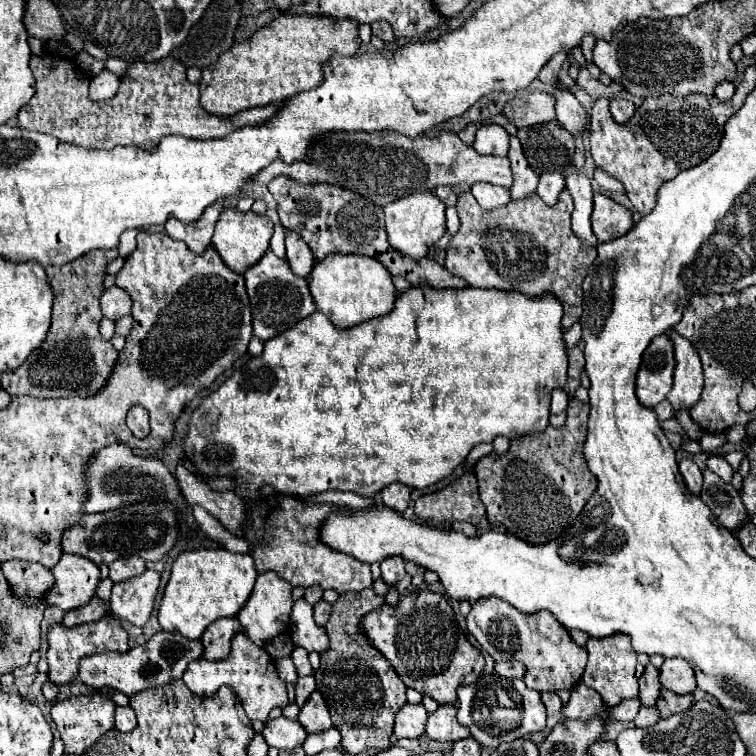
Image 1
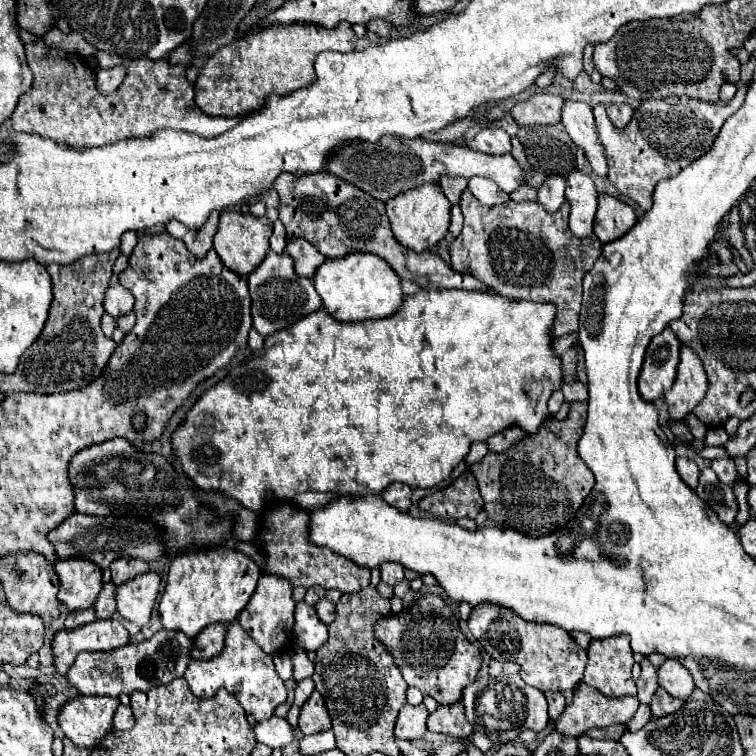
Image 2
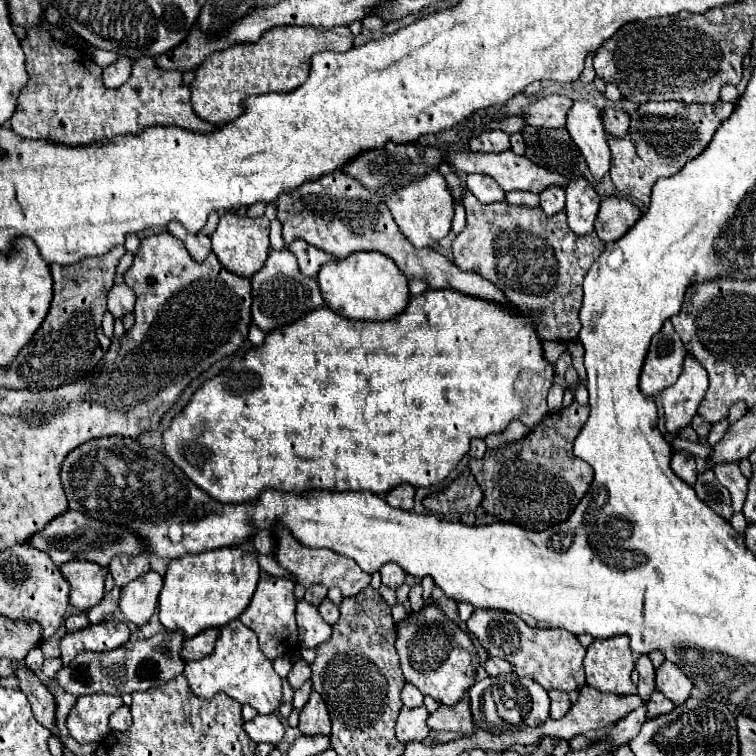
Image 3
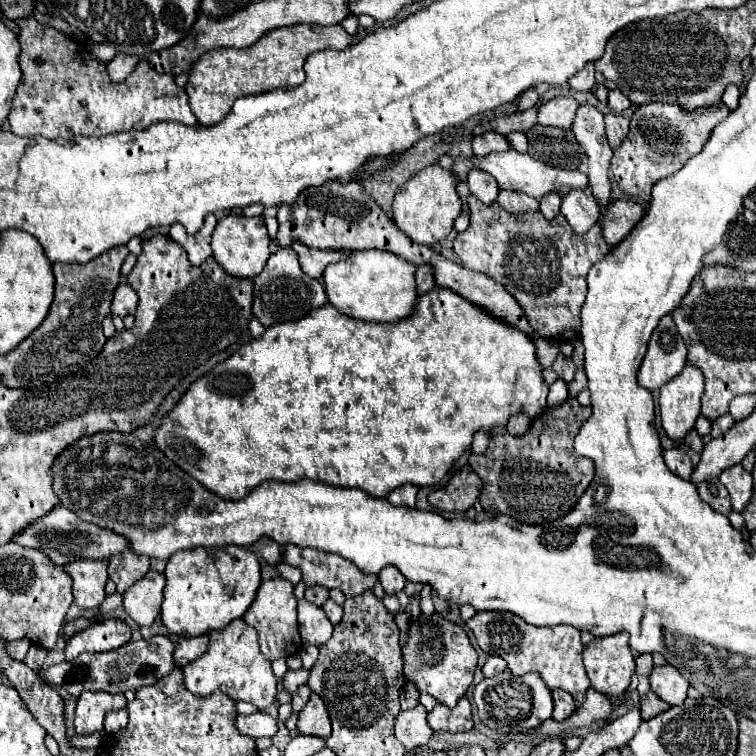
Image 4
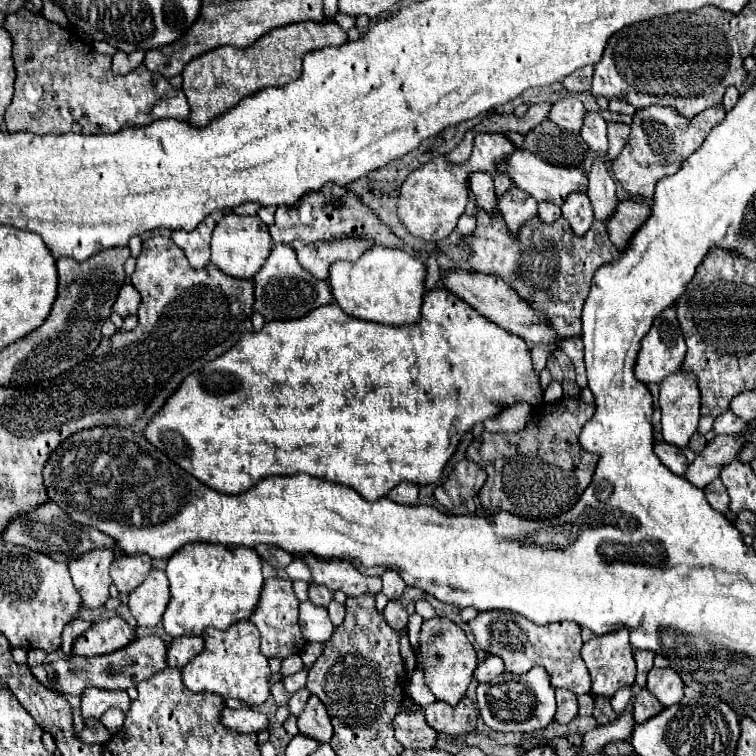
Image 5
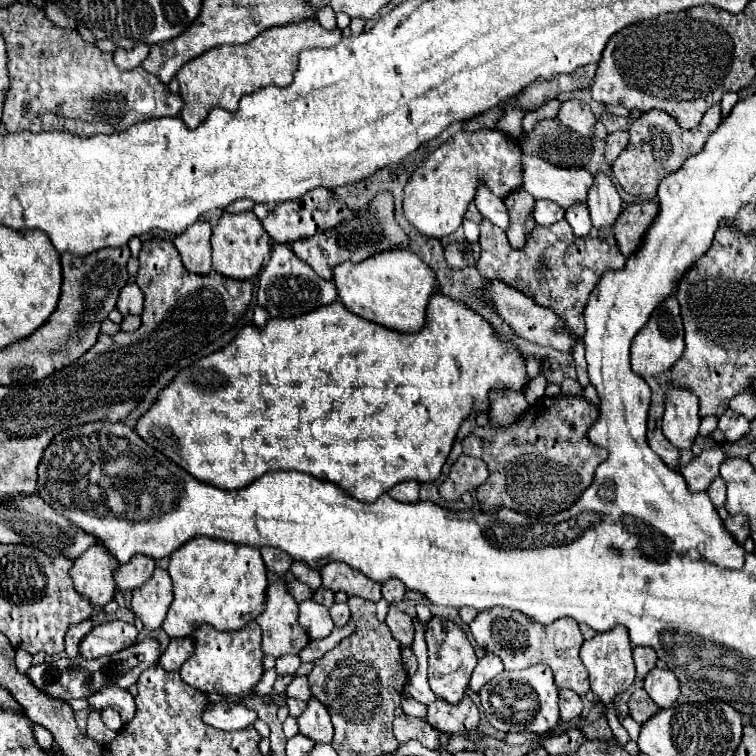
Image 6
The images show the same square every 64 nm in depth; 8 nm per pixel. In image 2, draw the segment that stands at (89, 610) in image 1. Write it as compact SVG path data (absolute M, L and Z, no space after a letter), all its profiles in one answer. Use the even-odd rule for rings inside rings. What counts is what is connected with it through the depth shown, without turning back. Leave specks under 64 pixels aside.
M88 608L88 610L76 610L76 612L70 612L68 614L64 626L66 626L66 630L74 630L74 628L84 626L84 624L94 622L94 620L96 620L96 616L94 616L94 610L92 608Z

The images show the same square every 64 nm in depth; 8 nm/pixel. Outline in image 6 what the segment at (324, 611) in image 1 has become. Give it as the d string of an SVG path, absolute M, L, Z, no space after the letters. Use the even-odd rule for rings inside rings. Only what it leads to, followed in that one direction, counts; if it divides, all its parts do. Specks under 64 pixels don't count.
M334 602L329 611L330 614L332 614L332 620L334 620L336 626L344 626L344 624L350 620L350 610L348 610L346 604L338 604L338 602Z

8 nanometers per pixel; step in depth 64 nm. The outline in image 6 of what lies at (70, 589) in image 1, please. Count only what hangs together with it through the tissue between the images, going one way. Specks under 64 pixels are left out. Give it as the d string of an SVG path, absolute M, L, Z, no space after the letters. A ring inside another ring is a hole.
M100 544L90 546L72 566L74 586L80 594L88 596L98 608L114 600L116 584L114 570L120 564Z

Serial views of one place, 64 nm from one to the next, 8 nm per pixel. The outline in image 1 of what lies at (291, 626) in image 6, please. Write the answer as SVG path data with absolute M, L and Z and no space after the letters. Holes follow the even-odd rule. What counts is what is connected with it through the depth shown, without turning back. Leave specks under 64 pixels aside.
M262 572L258 574L256 586L244 604L244 608L238 612L238 622L244 630L244 634L260 648L264 648L270 640L274 640L280 634L286 634L290 628L290 612L292 612L292 584L288 580L276 576L276 572Z

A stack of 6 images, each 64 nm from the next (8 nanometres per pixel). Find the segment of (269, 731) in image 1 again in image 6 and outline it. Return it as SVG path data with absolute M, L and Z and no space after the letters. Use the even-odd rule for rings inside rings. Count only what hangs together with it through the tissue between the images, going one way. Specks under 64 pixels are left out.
M216 702L204 708L202 712L202 722L218 730L240 730L240 728L252 726L256 718L258 718L256 712L248 710L244 704Z

